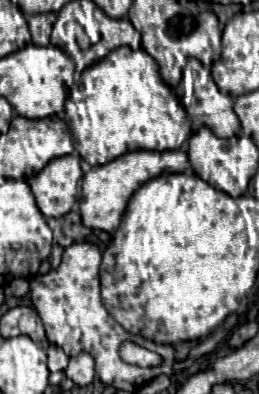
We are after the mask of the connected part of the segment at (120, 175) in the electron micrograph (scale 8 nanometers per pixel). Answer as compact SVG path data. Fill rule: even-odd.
M137 150L137 152L127 152L119 158L115 158L109 164L95 166L91 168L81 182L81 222L87 228L97 228L103 232L115 232L121 216L125 212L125 206L131 198L131 194L149 178L155 178L159 174L171 174L171 172L187 172L189 162L187 154L181 150L171 150L171 152L151 152L151 150Z

